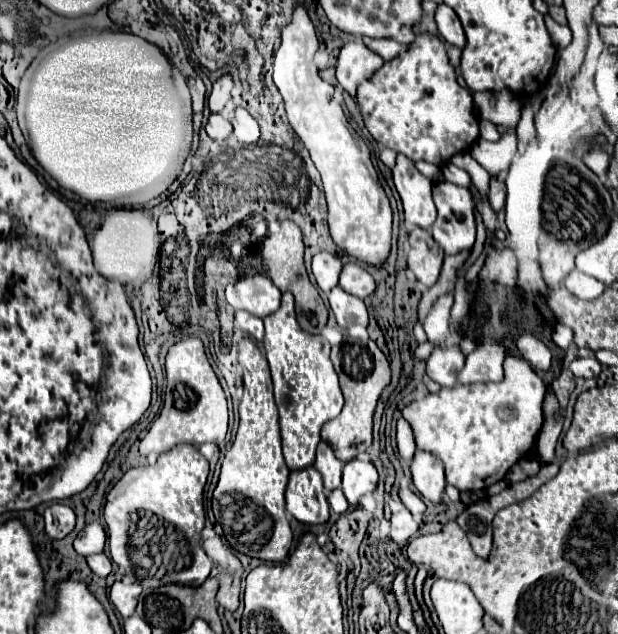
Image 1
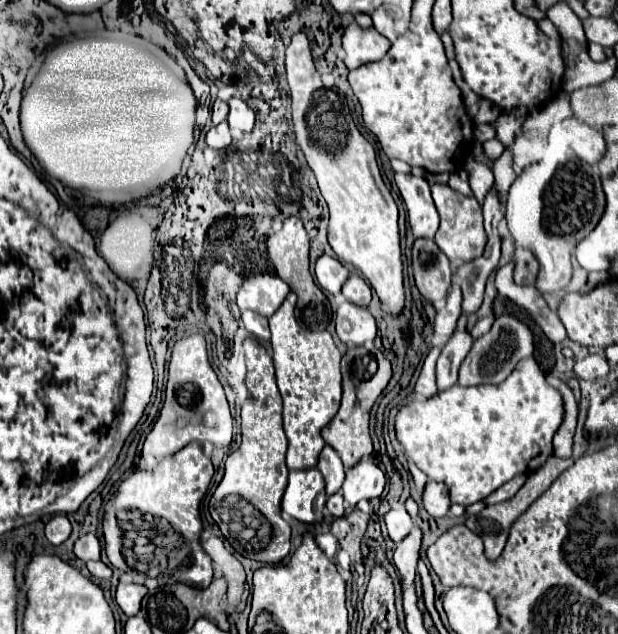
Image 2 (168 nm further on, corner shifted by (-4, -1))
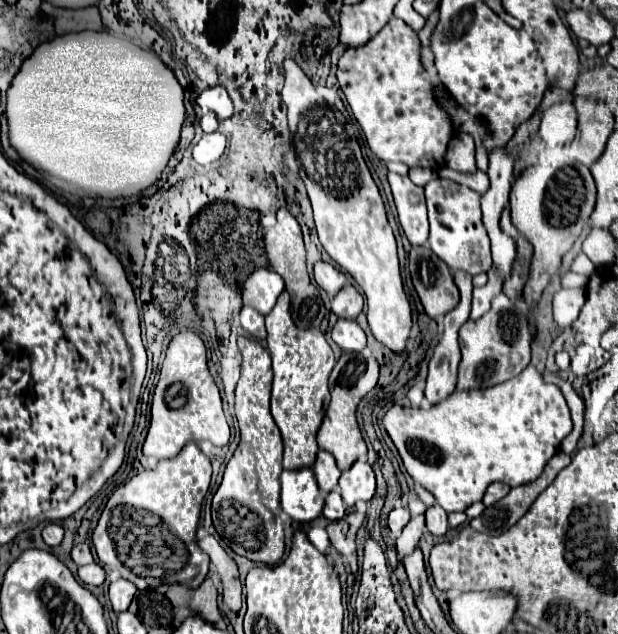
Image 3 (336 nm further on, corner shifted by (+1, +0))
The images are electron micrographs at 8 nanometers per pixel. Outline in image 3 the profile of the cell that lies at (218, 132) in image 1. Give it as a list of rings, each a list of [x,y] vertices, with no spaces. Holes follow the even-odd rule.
[[[212,132],[212,134],[204,134],[200,138],[200,142],[192,148],[192,158],[194,162],[206,166],[212,164],[216,160],[220,160],[220,156],[224,154],[227,138],[220,132]]]

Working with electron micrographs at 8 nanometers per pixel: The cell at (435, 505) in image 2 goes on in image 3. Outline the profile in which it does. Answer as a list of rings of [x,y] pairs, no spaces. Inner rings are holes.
[[[430,506],[426,510],[426,526],[432,536],[444,536],[448,532],[448,518],[446,512],[440,510],[440,506]]]

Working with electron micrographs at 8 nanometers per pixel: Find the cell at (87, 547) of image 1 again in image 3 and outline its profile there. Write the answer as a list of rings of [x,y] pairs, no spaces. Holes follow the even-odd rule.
[[[86,542],[82,544],[76,544],[72,548],[72,560],[76,562],[76,566],[84,566],[84,564],[92,564],[94,558],[92,558],[92,552],[90,552],[90,546]]]

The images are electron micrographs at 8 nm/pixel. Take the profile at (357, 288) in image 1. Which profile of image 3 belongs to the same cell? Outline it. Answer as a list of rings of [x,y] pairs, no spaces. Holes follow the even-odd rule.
[[[348,284],[348,286],[344,286],[338,294],[336,294],[336,298],[334,298],[334,302],[332,302],[332,312],[338,316],[338,318],[348,318],[348,320],[354,320],[360,312],[362,312],[362,296],[360,296],[360,292],[352,286],[352,284]]]

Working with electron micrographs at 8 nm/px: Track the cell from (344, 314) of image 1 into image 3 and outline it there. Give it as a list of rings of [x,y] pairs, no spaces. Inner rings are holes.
[[[338,320],[332,328],[332,340],[344,352],[360,352],[366,346],[366,334],[354,320]]]

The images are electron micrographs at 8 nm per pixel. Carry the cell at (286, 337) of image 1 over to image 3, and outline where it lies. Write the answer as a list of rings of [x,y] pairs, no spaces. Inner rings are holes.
[[[282,292],[274,310],[266,316],[268,350],[272,356],[274,384],[272,384],[272,416],[284,438],[284,468],[308,468],[314,464],[318,444],[316,432],[322,424],[326,406],[330,402],[328,376],[336,364],[332,348],[318,328],[300,330],[290,318],[290,296]]]

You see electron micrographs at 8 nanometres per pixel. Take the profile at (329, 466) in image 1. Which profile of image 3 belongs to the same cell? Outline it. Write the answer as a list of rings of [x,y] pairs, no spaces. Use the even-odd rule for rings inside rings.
[[[320,450],[318,456],[316,456],[316,462],[312,466],[314,474],[316,474],[316,480],[318,480],[318,486],[324,494],[332,492],[336,486],[338,486],[338,478],[340,478],[340,470],[336,466],[336,460],[330,452],[326,450]]]

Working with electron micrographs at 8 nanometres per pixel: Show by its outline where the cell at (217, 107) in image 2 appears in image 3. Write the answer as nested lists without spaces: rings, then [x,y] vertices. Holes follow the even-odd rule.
[[[204,112],[204,116],[198,120],[198,126],[202,128],[202,132],[204,132],[204,134],[208,134],[208,132],[214,132],[214,130],[218,128],[218,118],[216,118],[216,114]]]

